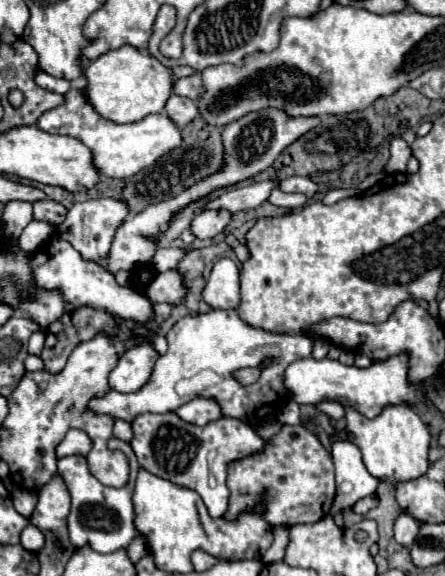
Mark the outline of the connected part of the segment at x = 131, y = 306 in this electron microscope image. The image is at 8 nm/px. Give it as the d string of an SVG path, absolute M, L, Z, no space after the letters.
M58 236L50 238L40 250L34 252L32 270L34 270L36 282L42 288L46 288L46 290L62 288L62 294L72 308L80 308L80 306L100 308L100 310L106 310L108 314L116 314L116 316L130 318L130 320L152 318L152 302L150 300L146 300L142 294L138 294L132 288L118 286L110 272L106 272L96 262L84 260L80 252L76 252L66 240L58 238Z

